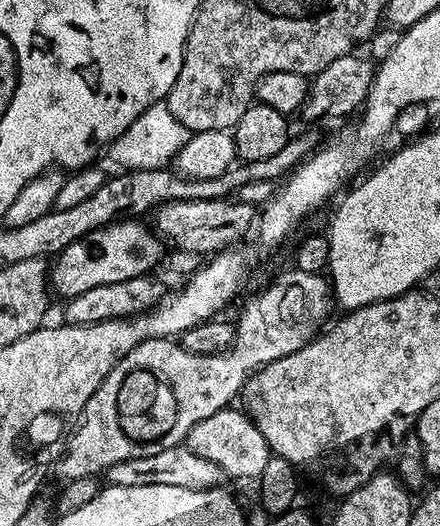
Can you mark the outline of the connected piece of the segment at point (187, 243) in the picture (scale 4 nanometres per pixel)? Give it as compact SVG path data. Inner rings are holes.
M229 198L187 199L186 201L162 203L150 215L151 226L173 248L190 250L203 257L211 257L217 251L227 251L240 245L240 242L247 237L248 230L251 227L253 230L257 219L258 211L256 207L251 207L245 203L237 203Z

